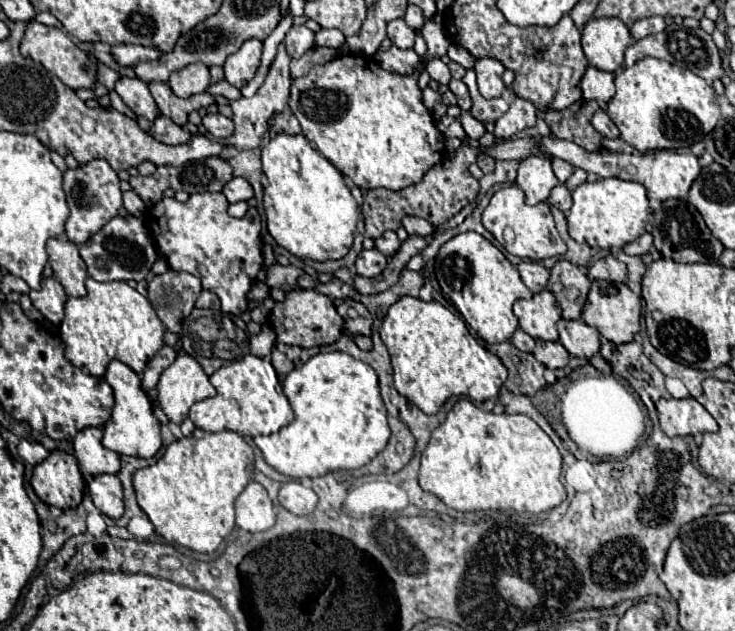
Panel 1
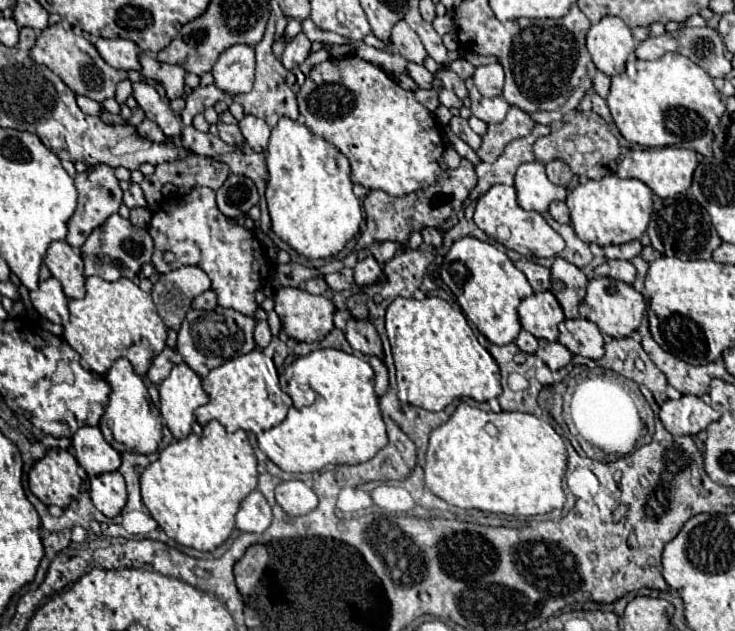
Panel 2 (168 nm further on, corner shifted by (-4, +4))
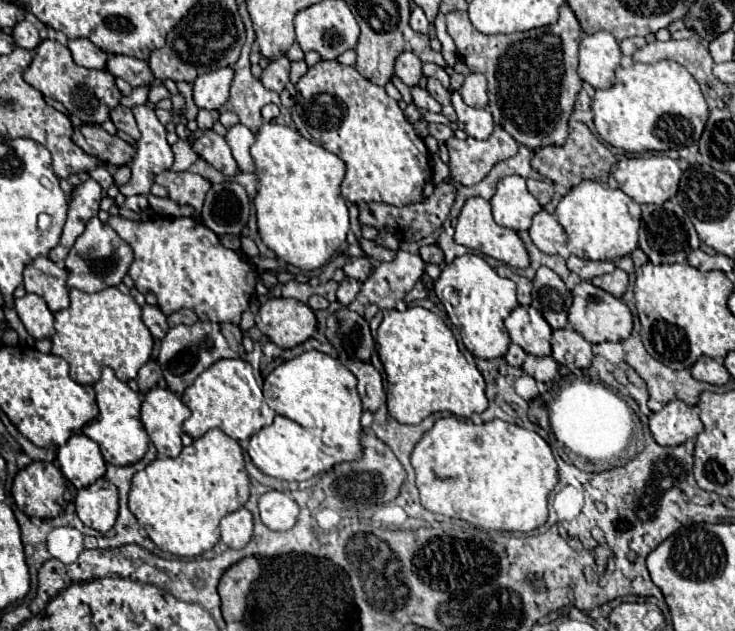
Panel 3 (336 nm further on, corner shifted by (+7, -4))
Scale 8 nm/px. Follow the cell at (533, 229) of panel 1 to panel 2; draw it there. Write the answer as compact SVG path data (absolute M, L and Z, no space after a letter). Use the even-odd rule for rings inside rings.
M493 185L475 205L475 215L473 215L475 225L485 231L489 237L495 239L495 229L499 225L507 225L511 231L511 237L503 243L507 249L513 249L521 255L531 255L531 257L555 257L565 249L565 241L555 233L547 221L539 213L531 213L525 209L519 209L515 201L515 189L507 185Z

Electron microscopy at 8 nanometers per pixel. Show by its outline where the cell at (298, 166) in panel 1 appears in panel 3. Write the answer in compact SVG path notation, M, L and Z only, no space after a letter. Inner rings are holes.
M264 123L250 149L256 163L258 192L254 197L260 237L282 261L312 271L322 267L346 241L350 229L348 207L340 195L344 161L320 145L310 143L298 131Z

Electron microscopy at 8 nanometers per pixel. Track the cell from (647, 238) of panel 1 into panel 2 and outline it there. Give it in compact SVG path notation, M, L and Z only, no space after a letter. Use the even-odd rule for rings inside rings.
M639 241L603 247L605 259L633 259L633 257L637 257L639 253L641 253L641 243L639 243Z

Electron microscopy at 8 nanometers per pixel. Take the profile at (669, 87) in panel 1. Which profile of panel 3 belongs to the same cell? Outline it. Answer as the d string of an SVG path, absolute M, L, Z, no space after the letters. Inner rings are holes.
M658 61L652 65L632 63L626 69L618 67L616 83L608 89L596 89L592 113L598 135L608 145L628 153L688 147L700 139L708 121L708 105L700 85L676 61Z

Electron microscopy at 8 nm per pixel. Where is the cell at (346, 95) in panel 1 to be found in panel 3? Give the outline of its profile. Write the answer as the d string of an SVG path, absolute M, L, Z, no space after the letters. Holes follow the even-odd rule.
M320 61L296 83L296 91L292 121L300 135L346 163L342 195L348 201L376 201L402 207L424 197L424 185L432 173L428 147L384 87L370 83L356 67Z

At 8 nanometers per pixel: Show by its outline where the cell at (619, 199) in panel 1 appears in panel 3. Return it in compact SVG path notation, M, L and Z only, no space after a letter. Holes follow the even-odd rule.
M582 181L562 197L554 217L568 233L568 249L582 259L618 261L638 247L640 205L622 189L612 189L596 181Z

